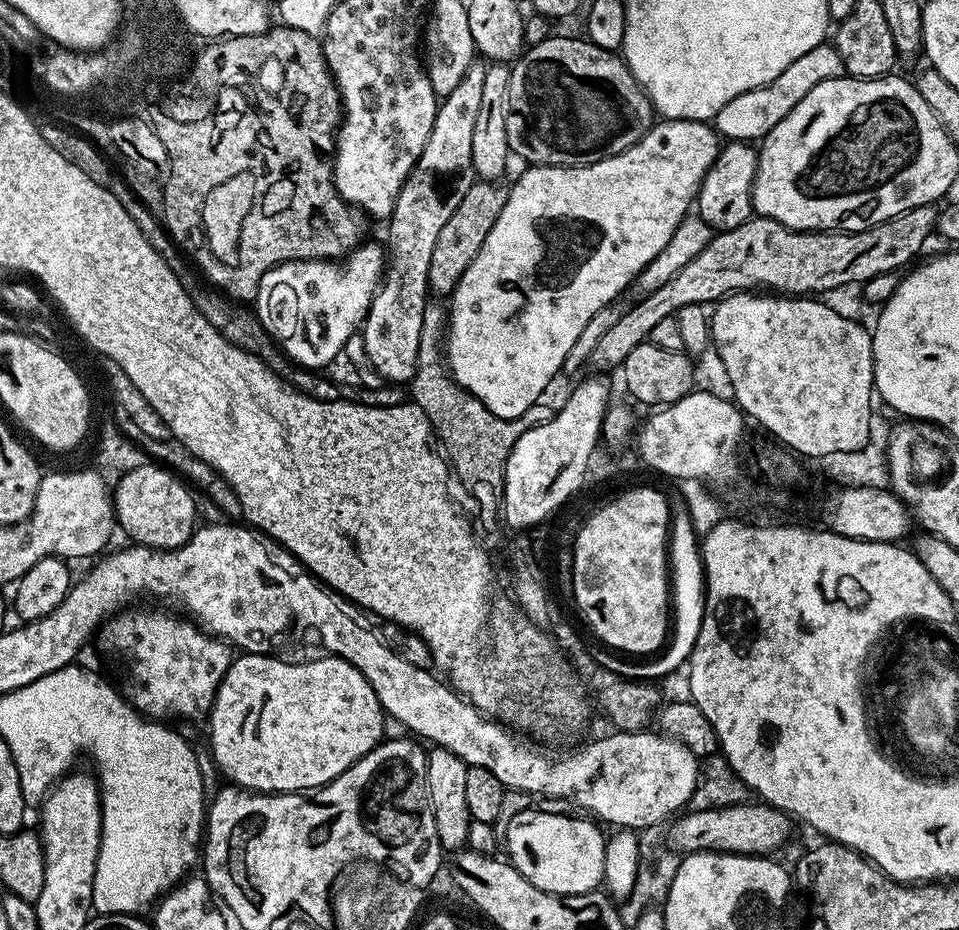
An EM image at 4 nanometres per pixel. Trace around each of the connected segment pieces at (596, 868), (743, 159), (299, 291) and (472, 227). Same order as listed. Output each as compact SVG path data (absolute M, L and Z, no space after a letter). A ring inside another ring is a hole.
M528 808L525 812L516 812L508 824L507 859L534 887L543 892L553 892L555 896L577 896L597 891L604 879L602 862L604 861L605 833L600 833L601 825L588 820L579 820L576 816L559 816L556 812L539 812Z
M728 142L723 145L706 178L700 183L694 208L698 215L716 232L729 232L750 219L750 193L756 176L758 152L748 142Z
M361 243L341 260L291 260L279 264L266 270L262 282L258 282L255 319L279 347L284 347L291 363L309 370L324 370L336 355L343 353L347 339L358 332L368 317L385 271L383 243Z
M477 179L470 186L470 190L466 190L466 198L458 202L458 210L450 214L450 222L446 222L446 226L442 226L438 233L438 242L434 242L434 255L430 258L428 275L428 287L437 297L451 297L462 274L466 274L466 266L470 266L478 250L482 250L486 234L494 230L494 222L498 222L498 214L502 214L502 208L506 206L508 198L507 191L499 186L499 183L490 180Z

